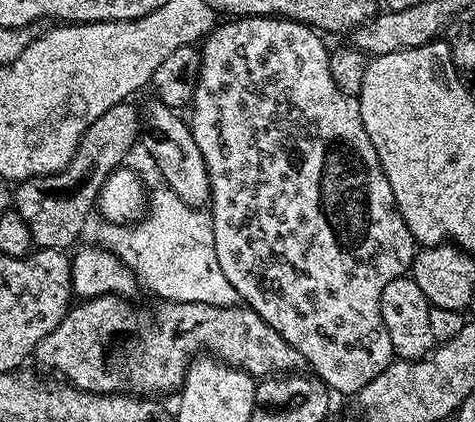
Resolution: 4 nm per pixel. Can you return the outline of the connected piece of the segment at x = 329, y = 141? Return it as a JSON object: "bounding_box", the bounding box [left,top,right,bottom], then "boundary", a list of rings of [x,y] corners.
{"bounding_box":[191,16,415,396],"boundary":[[[276,16],[234,17],[214,26],[199,46],[201,67],[191,103],[191,129],[206,162],[206,172],[209,173],[215,256],[219,256],[219,268],[223,268],[223,276],[231,280],[231,288],[235,288],[238,299],[244,305],[254,310],[264,322],[271,324],[271,328],[275,328],[275,332],[279,332],[279,336],[283,336],[291,348],[304,356],[310,367],[313,365],[317,369],[316,377],[330,391],[338,390],[341,394],[355,396],[364,386],[371,384],[379,372],[386,370],[394,357],[381,315],[381,293],[391,280],[406,277],[410,273],[415,243],[403,216],[397,211],[395,196],[379,164],[375,144],[371,144],[367,128],[363,128],[360,101],[344,94],[336,86],[329,67],[330,51],[325,50],[325,42],[321,37],[311,26]]]}

